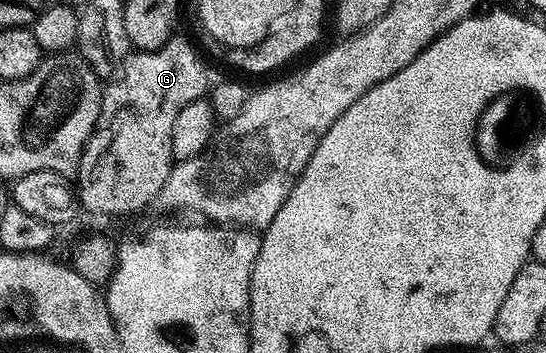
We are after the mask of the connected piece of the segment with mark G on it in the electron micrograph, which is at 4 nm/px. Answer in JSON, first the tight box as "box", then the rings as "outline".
{"box":[76,39,212,215],"outline":[[[175,39],[159,55],[142,56],[134,51],[109,76],[102,93],[102,106],[106,109],[114,107],[114,116],[110,119],[110,144],[106,147],[106,156],[95,165],[90,179],[76,187],[85,214],[87,211],[90,215],[134,215],[144,210],[157,195],[159,198],[163,194],[170,169],[176,162],[172,153],[172,125],[176,125],[176,117],[184,105],[203,98],[212,87],[212,71],[195,58],[194,46],[190,39],[185,42]]]}

